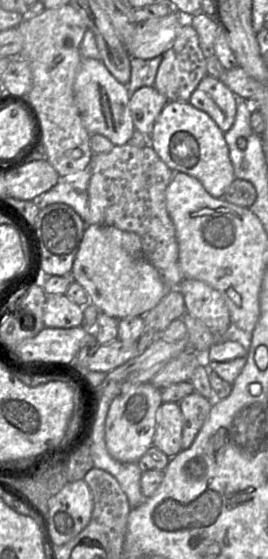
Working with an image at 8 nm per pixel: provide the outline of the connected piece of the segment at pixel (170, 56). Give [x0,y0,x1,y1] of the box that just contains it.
[154,22,206,102]

